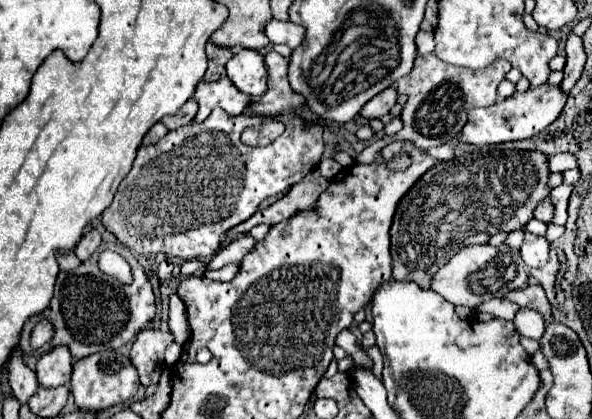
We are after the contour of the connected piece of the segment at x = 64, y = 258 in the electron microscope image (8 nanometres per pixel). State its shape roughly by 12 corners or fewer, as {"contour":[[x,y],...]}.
{"contour":[[74,252],[59,254],[60,271],[69,272],[81,264]]}

